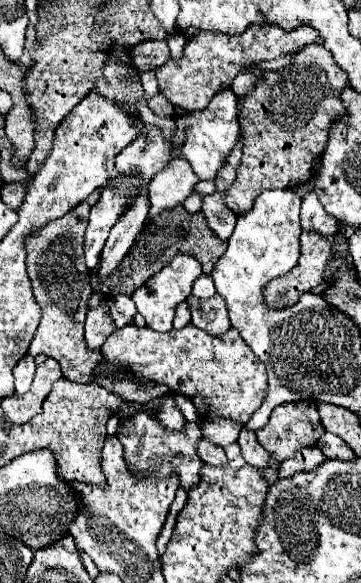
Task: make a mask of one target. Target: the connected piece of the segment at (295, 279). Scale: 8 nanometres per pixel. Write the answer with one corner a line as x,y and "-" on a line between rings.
301,232
301,256
299,256
299,262
293,270
289,270
287,274
271,280
265,288
263,288
263,302
269,306
269,308
275,308
275,310
281,310
281,308
289,308
293,304
299,302
301,294
305,292
311,292
313,288
317,288
323,280
325,280
325,266
329,262
329,256
331,256
331,242
325,240
323,236
317,236
317,232

